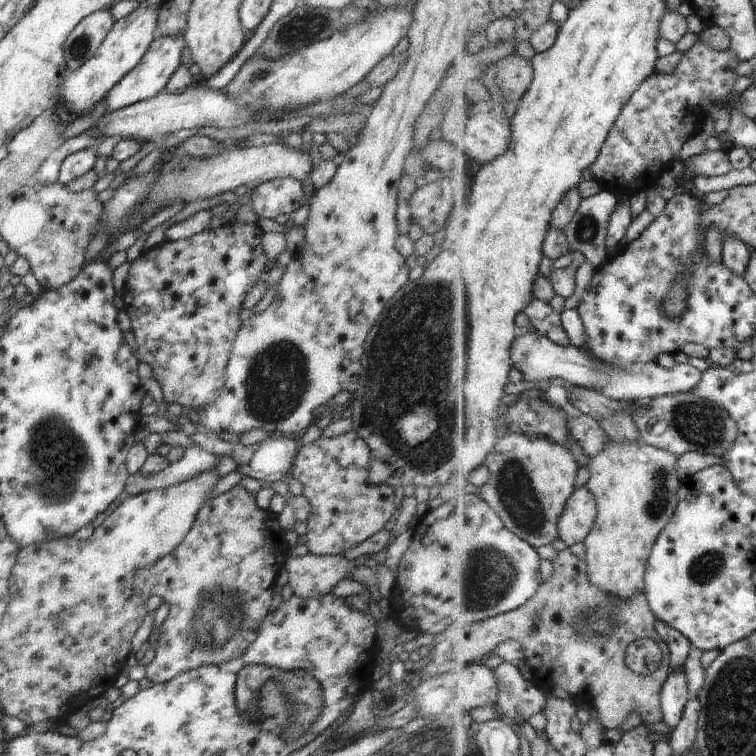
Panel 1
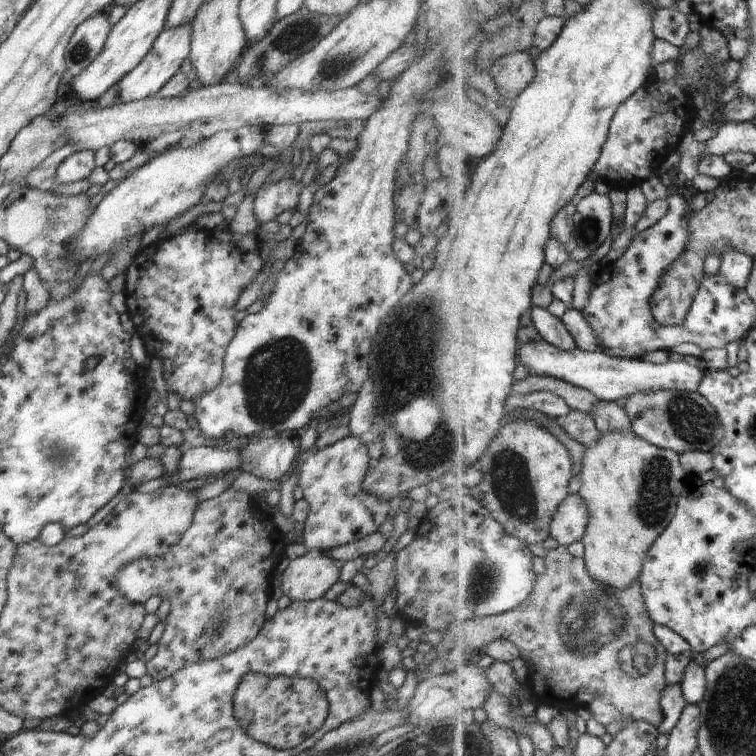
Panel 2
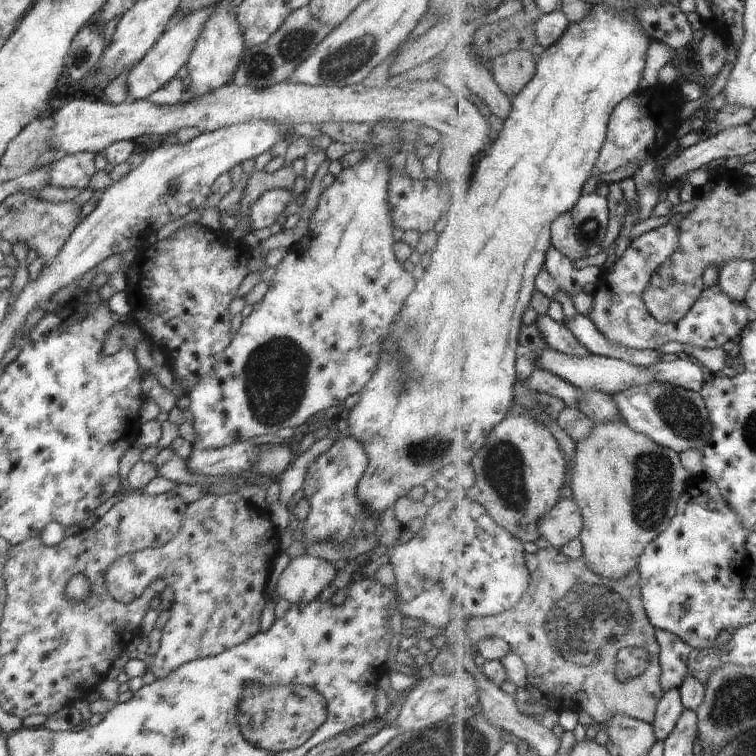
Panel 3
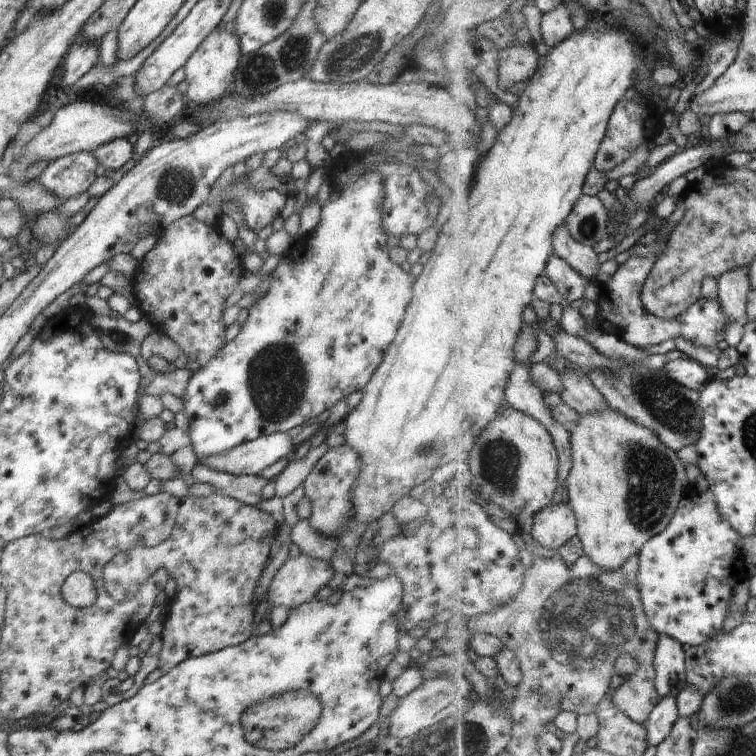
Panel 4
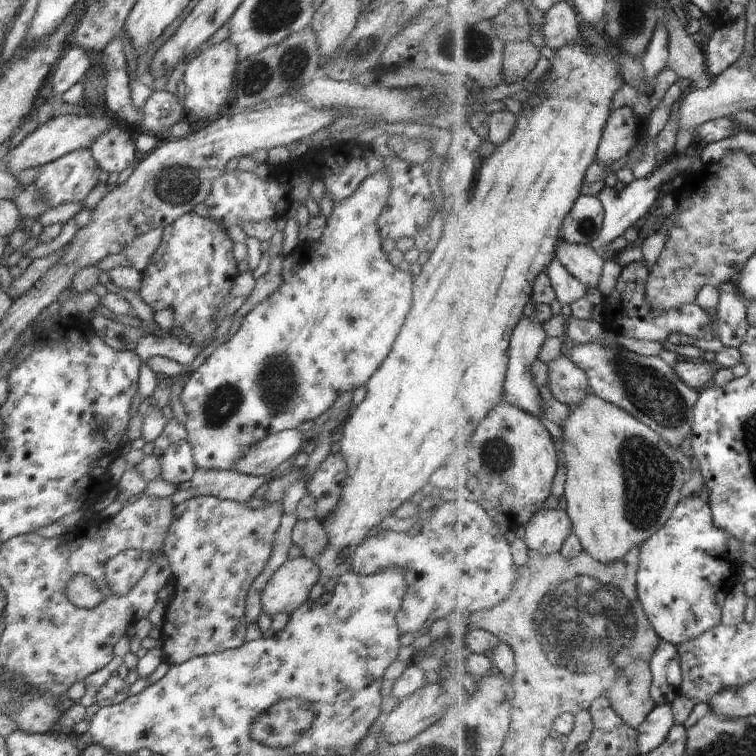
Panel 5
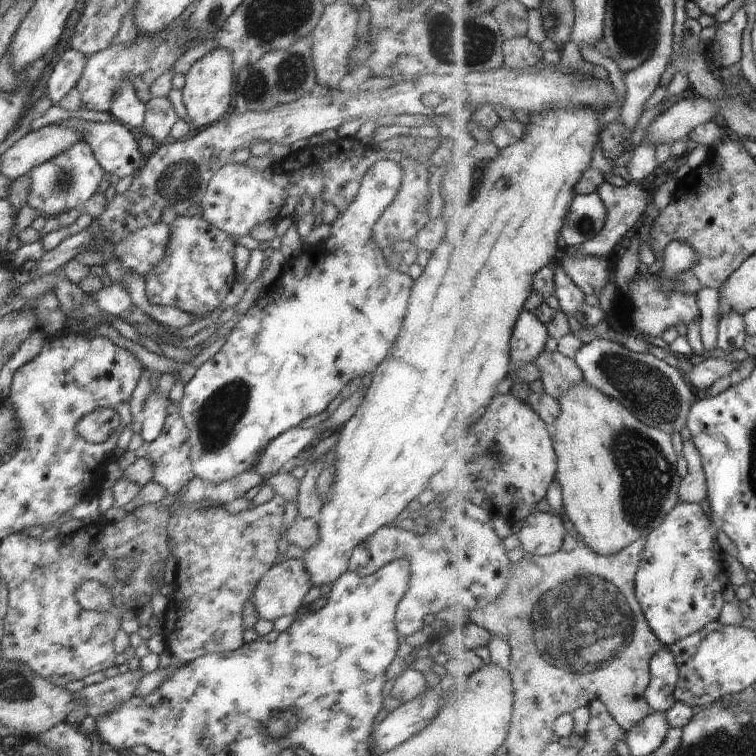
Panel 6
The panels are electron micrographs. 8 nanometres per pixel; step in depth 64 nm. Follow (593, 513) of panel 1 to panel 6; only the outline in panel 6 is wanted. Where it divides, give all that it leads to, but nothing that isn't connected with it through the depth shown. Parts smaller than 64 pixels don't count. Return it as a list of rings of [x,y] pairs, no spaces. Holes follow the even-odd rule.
[[[533,512],[520,523],[520,528],[517,536],[526,553],[542,557],[563,550],[568,528],[560,514]]]

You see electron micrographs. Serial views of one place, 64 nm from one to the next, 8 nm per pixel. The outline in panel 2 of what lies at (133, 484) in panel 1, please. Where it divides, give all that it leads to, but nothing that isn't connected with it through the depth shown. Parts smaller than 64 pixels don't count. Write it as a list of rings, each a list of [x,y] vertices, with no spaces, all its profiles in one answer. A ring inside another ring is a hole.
[[[191,447],[183,452],[178,471],[166,475],[167,479],[190,481],[192,479],[208,478],[224,472],[230,474],[240,470],[242,465],[241,450],[238,447]]]

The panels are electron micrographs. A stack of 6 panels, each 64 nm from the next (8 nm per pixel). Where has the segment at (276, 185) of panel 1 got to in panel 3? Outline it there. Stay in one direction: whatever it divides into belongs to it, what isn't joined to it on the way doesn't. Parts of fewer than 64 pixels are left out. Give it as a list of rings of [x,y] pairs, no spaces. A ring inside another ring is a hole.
[[[275,189],[256,198],[248,210],[251,215],[251,233],[260,234],[262,228],[270,227],[274,220],[280,219],[286,210],[286,204],[290,201],[289,191]]]

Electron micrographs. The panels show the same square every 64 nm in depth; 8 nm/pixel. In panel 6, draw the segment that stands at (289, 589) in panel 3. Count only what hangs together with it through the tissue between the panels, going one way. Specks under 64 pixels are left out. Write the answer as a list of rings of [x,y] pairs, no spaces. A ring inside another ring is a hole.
[[[285,559],[280,564],[270,568],[266,575],[259,581],[253,591],[252,604],[260,619],[273,622],[283,616],[293,615],[300,610],[302,600],[311,590],[311,579],[304,569],[300,559]]]

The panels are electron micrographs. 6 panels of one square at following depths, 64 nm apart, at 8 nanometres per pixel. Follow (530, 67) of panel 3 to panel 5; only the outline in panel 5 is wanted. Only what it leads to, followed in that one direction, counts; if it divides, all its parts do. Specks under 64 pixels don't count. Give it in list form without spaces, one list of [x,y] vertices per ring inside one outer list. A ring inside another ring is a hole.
[[[530,40],[513,41],[506,44],[505,68],[503,69],[504,76],[506,76],[506,83],[508,83],[508,78],[510,80],[525,79],[538,66],[540,60],[542,60],[542,50],[534,42],[530,42]]]

